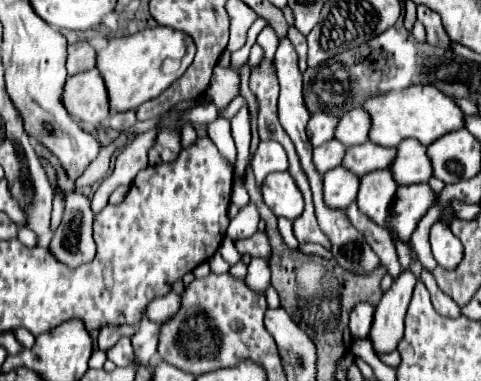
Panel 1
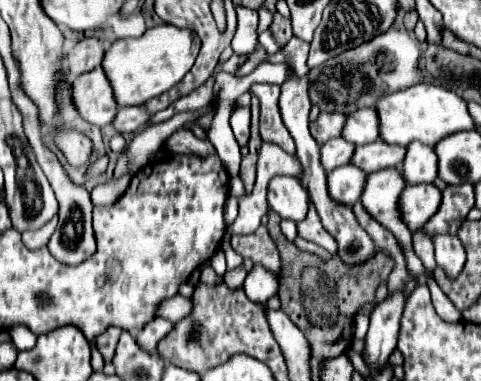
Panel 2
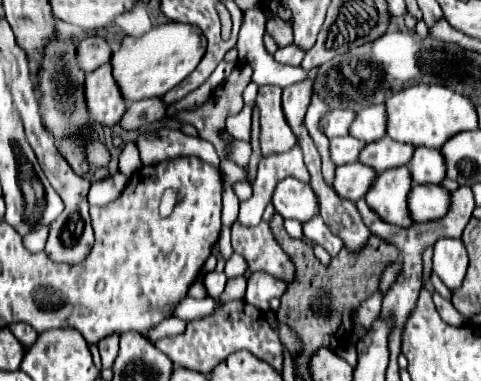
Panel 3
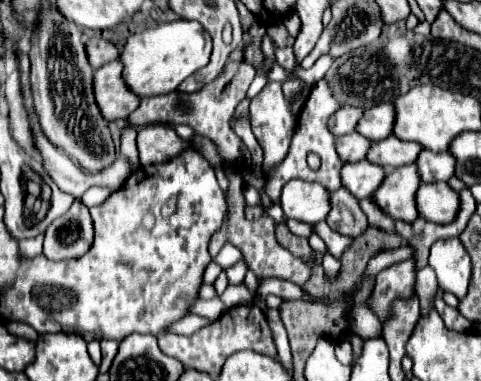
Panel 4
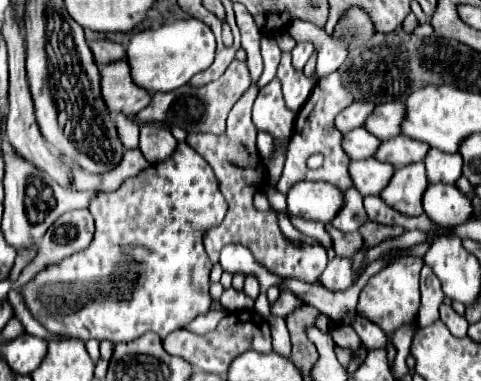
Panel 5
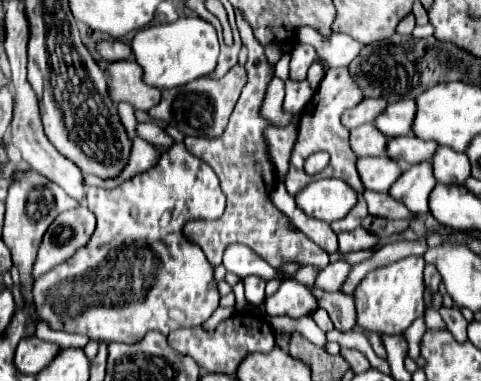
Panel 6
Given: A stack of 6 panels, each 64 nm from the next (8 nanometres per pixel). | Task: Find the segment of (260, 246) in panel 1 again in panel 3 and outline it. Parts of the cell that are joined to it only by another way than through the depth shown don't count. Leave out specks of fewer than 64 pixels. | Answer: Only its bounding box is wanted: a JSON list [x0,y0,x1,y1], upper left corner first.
[232,222,296,282]

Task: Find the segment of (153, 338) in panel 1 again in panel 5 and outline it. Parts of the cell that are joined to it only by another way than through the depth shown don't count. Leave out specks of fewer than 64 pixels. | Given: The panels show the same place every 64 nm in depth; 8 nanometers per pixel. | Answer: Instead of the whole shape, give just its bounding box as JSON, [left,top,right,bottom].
[186,308,230,334]

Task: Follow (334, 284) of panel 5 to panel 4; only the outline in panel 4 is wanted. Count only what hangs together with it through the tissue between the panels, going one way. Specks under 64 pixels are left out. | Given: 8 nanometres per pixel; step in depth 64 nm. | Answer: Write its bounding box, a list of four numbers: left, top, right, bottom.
[322,254,340,278]

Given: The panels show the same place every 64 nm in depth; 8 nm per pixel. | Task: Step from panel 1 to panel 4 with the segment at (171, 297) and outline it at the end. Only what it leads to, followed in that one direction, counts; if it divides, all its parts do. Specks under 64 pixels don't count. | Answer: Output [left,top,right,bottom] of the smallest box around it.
[190,298,226,320]

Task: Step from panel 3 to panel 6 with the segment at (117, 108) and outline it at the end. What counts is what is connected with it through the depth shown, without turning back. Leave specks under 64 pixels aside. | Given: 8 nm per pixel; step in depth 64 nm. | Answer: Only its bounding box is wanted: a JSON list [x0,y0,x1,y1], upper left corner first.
[106,60,160,110]

